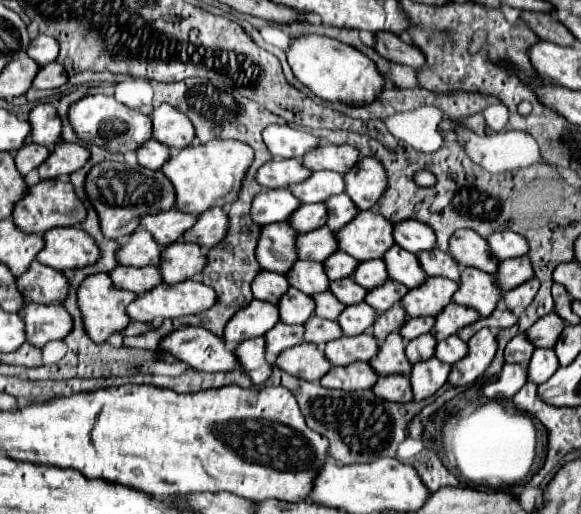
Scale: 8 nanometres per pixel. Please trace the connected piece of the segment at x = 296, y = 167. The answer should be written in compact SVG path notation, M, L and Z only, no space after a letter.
M272 159L272 163L266 163L256 171L258 185L266 189L278 189L292 183L300 183L306 177L310 177L310 171L302 167L298 159L282 159L282 161Z

